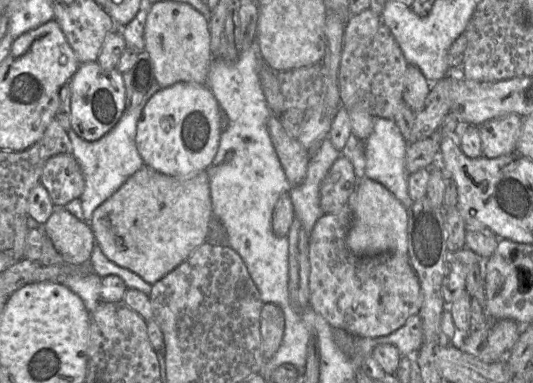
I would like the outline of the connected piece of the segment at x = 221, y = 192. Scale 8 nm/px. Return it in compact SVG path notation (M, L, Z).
M257 37L251 44L250 48L243 52L241 55L234 62L226 62L223 60L213 60L212 53L211 53L211 63L209 66L209 71L206 79L206 86L209 86L209 89L217 98L217 102L220 108L220 113L222 115L222 131L220 135L220 142L217 153L211 162L210 166L206 169L206 173L209 179L210 185L210 196L211 196L211 203L212 203L212 212L213 217L217 218L225 227L227 233L227 244L232 249L234 249L244 261L246 268L249 272L251 279L253 280L254 284L256 285L261 300L263 304L271 303L278 307L290 307L291 301L289 296L289 260L288 260L288 239L287 236L277 236L273 232L271 218L274 206L279 199L279 197L284 193L288 192L292 189L291 185L289 184L284 170L281 166L277 153L274 149L273 143L271 141L268 128L267 128L267 121L269 116L272 114L270 108L266 102L266 98L261 87L260 83L260 67L263 63L263 59L261 56L260 46L257 40Z

